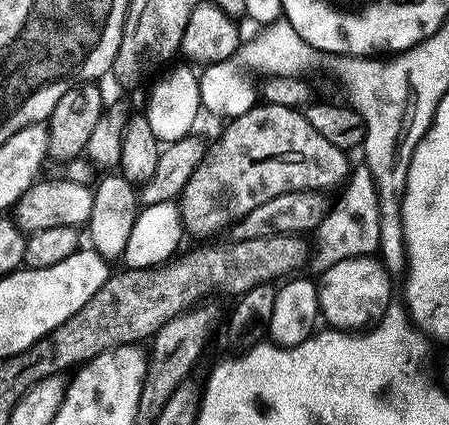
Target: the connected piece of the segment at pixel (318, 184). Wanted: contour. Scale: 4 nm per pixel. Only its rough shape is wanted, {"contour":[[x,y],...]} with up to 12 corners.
{"contour":[[298,108],[226,122],[177,198],[211,239],[277,195],[325,191],[348,154]]}

